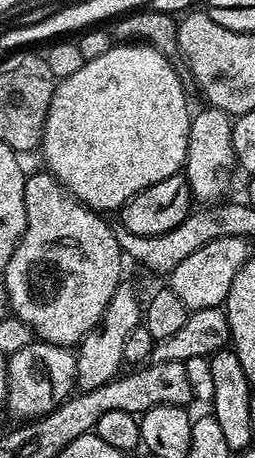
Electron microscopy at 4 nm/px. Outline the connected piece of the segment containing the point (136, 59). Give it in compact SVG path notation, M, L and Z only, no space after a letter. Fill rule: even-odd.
M142 43L111 45L108 53L86 60L72 77L55 86L40 151L46 154L45 166L50 174L93 211L117 212L129 199L136 197L136 193L183 170L192 111L186 108L186 91L174 66L155 47Z

